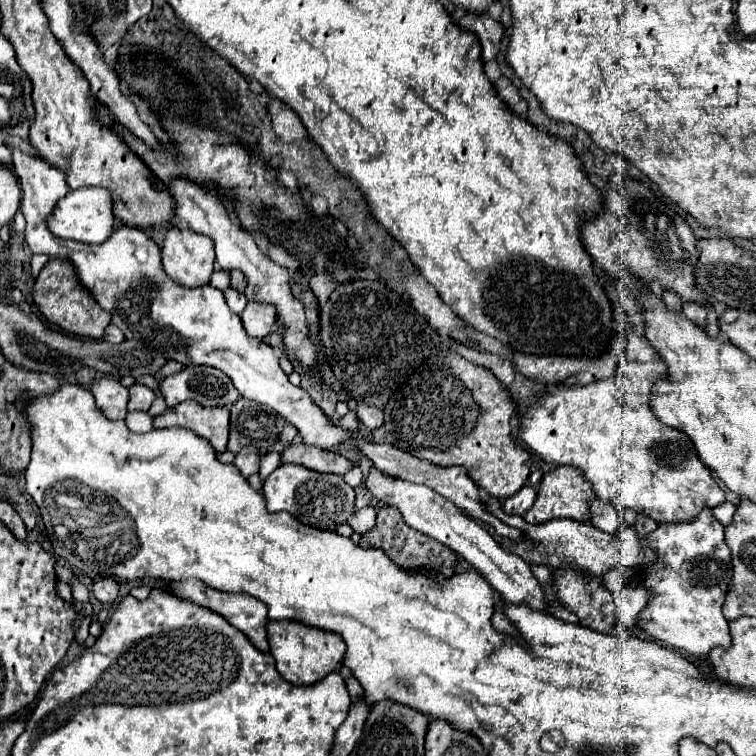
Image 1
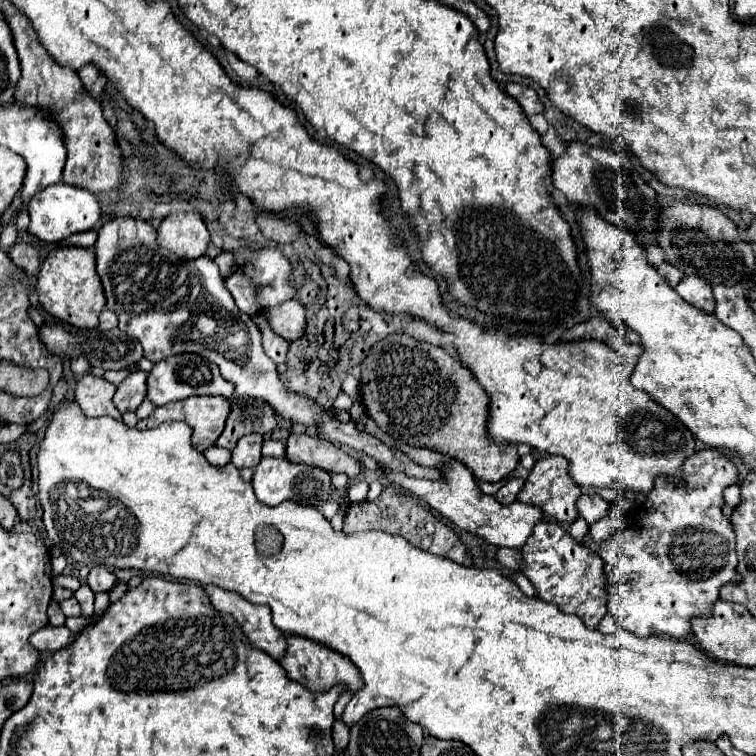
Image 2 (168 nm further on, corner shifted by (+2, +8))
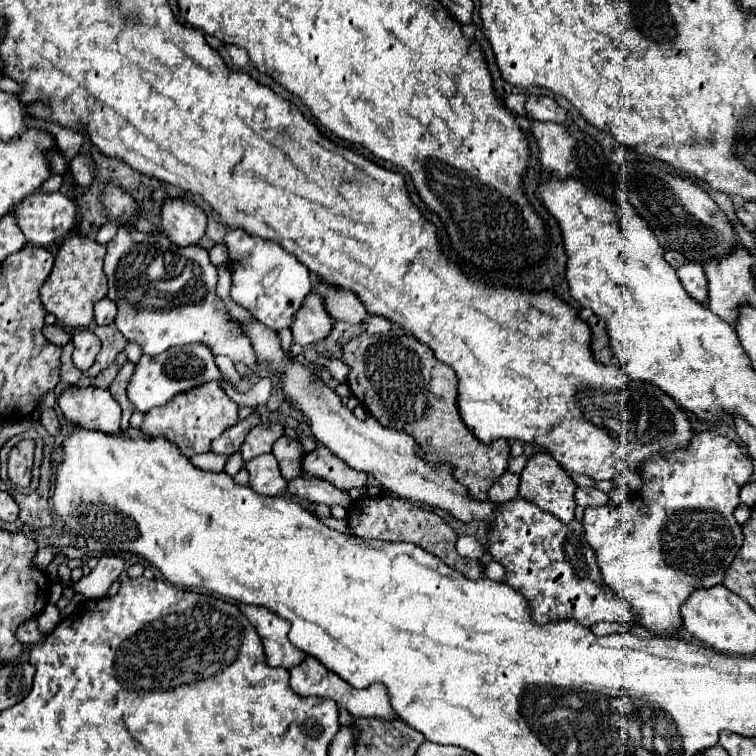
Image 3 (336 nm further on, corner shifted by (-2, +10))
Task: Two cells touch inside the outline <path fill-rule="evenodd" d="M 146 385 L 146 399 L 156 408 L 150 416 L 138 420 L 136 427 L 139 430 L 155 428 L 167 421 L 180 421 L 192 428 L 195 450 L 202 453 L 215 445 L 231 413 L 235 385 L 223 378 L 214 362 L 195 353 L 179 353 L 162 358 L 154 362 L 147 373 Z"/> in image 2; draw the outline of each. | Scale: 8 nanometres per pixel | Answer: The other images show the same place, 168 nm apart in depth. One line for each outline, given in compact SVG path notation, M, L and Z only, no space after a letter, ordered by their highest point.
M195 353L174 354L174 356L162 358L159 362L154 362L147 373L146 385L146 399L150 400L155 407L185 400L192 396L220 395L230 400L235 398L235 385L223 378L220 368L214 362Z
M220 395L192 396L185 400L178 400L178 402L171 402L156 407L150 416L143 420L138 420L139 422L137 422L136 427L139 430L146 430L155 428L155 426L159 426L159 424L163 424L163 422L167 421L185 422L185 425L189 425L192 428L195 450L202 453L210 446L214 446L217 438L223 433L225 423L231 413L232 403L233 400Z

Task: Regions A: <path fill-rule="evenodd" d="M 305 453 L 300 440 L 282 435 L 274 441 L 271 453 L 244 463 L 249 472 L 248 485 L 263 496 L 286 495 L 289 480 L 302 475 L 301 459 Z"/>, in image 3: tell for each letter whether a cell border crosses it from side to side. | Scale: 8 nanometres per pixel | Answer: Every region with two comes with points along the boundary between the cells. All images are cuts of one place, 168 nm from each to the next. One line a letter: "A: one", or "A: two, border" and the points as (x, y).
A: two, border (272, 452), (278, 468), (288, 480)

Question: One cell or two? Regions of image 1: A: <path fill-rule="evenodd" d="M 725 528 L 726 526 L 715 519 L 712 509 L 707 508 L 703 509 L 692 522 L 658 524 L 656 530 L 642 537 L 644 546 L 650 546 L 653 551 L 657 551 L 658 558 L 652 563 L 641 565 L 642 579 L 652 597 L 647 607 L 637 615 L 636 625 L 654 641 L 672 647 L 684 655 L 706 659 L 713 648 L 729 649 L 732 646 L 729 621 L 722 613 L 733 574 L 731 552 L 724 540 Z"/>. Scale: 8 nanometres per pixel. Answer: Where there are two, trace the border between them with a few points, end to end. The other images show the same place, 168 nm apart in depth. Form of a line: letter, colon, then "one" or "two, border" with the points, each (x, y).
A: one

